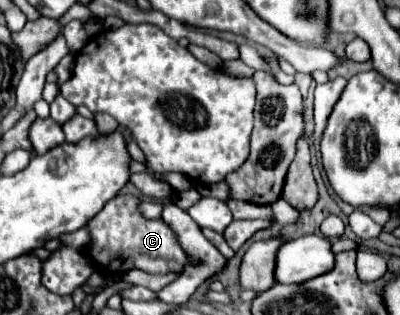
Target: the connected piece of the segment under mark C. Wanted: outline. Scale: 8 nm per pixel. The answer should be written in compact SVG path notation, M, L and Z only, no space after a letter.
M118 195L104 205L104 209L88 221L90 229L90 245L86 245L86 255L92 257L96 269L104 275L122 275L130 269L142 269L146 273L184 273L188 265L198 263L188 257L188 253L180 247L176 233L158 219L146 219L140 211L140 199L136 195Z

